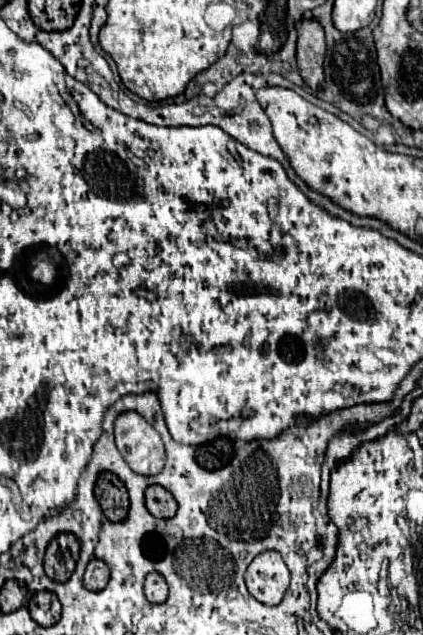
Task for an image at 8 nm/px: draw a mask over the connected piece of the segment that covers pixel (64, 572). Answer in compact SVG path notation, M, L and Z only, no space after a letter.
M55 537L45 553L45 573L51 581L57 583L65 583L75 571L75 559L69 551L67 541L63 541L61 537Z

